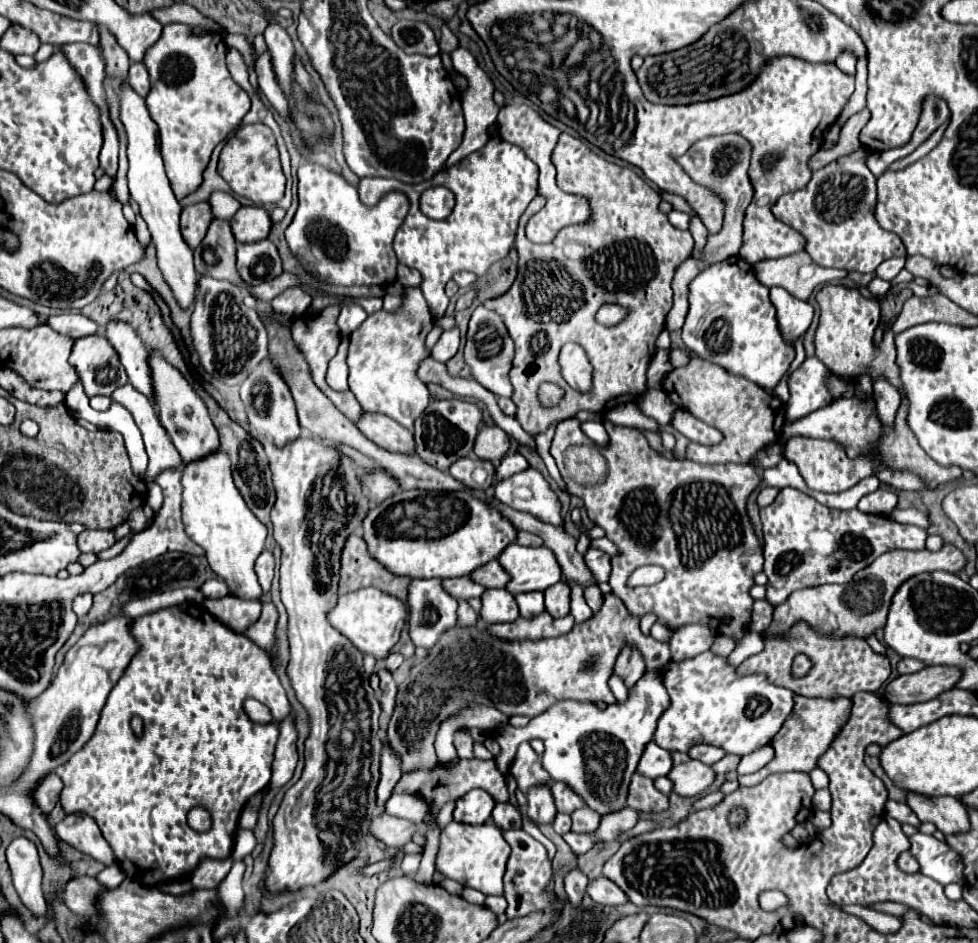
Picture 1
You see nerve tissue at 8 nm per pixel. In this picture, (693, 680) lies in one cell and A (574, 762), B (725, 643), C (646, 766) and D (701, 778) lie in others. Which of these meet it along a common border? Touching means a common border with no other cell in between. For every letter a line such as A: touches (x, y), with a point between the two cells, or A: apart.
A: touches (669, 703)
B: touches (717, 655)
C: touches (660, 746)
D: touches (679, 751)

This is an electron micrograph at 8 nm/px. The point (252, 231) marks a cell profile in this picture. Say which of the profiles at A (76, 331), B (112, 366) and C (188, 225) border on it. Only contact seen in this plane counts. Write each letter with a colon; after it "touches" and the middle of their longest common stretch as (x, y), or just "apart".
A: apart
B: apart
C: apart

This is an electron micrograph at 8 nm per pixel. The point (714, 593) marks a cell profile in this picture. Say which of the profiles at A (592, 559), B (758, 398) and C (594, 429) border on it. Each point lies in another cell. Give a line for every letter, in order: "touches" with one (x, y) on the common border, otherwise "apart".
A: touches (610, 569)
B: touches (717, 463)
C: touches (607, 434)

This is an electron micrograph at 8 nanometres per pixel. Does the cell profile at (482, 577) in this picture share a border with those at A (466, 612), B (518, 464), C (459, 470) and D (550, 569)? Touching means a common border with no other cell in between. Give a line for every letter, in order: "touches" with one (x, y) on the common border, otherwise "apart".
A: apart
B: apart
C: apart
D: touches (505, 571)

